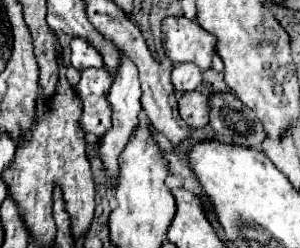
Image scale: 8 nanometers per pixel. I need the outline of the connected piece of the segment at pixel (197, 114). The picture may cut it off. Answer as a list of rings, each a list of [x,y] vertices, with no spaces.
[[[197,90],[181,94],[179,114],[191,128],[203,128],[207,124],[207,96]]]

